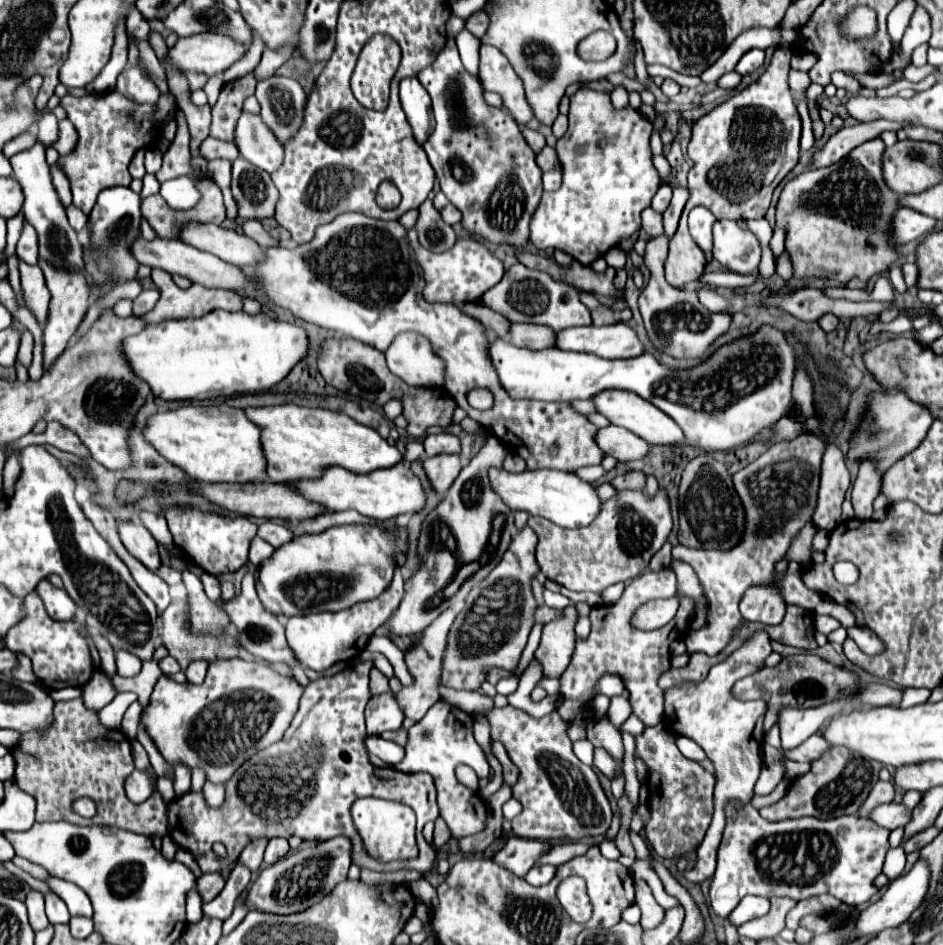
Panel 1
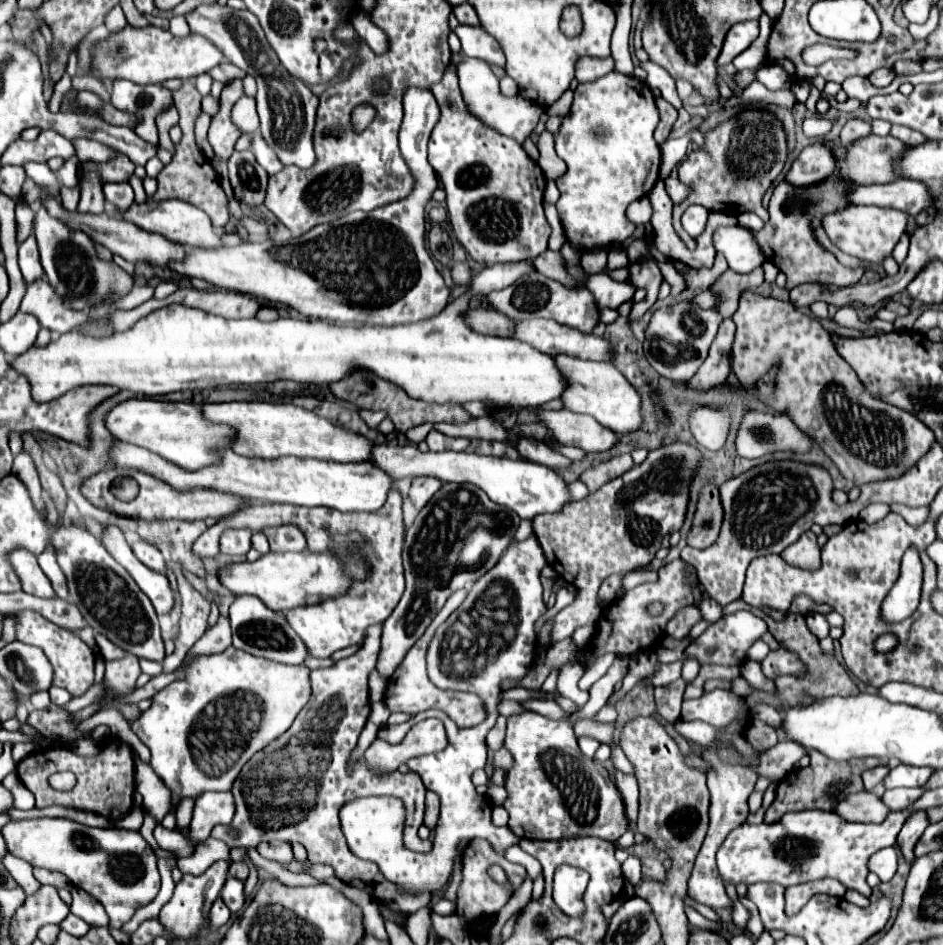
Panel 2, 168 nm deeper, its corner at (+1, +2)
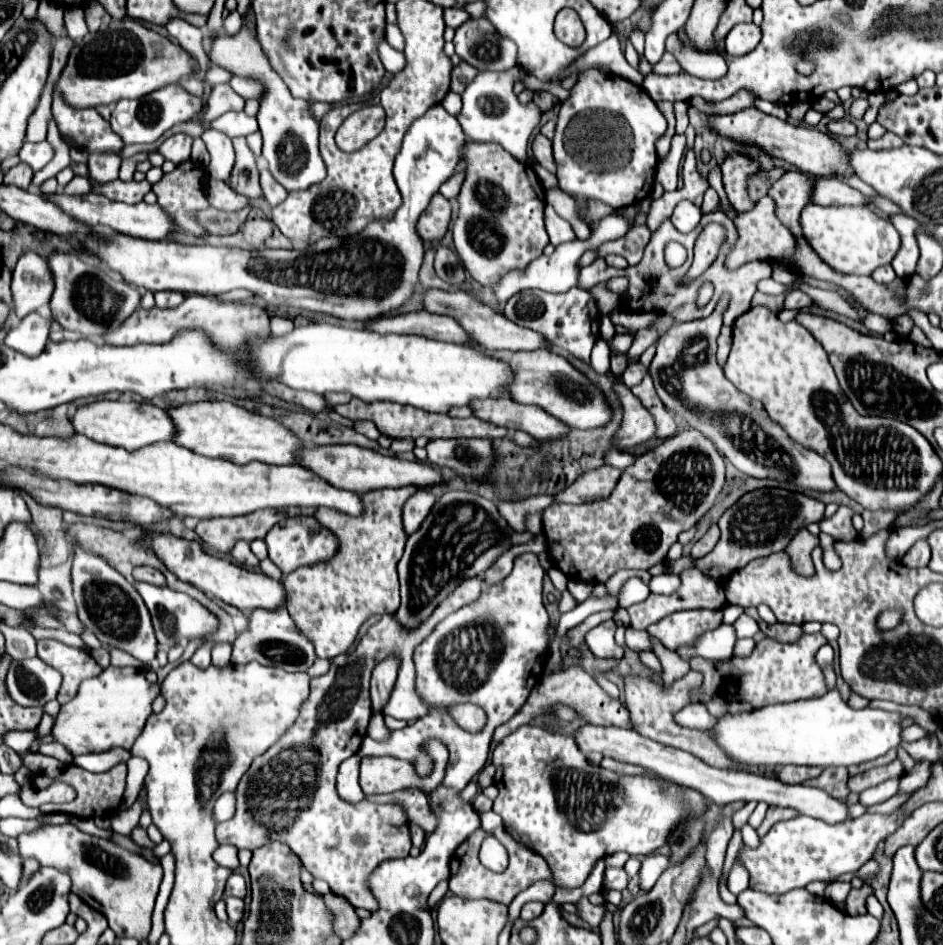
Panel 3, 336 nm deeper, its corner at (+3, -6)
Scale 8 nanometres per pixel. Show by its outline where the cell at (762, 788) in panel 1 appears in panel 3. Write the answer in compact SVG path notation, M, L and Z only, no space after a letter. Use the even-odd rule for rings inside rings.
M744 825L742 827L742 839L744 839L744 845L746 847L758 847L758 843L760 843L758 833L750 825Z

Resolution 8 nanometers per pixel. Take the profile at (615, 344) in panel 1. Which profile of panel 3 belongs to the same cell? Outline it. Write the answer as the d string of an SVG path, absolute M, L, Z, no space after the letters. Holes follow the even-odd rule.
M432 289L432 291L426 291L422 303L424 303L424 309L428 313L448 315L448 317L456 319L460 323L460 327L464 327L464 331L468 331L468 335L472 335L472 339L476 339L476 343L480 343L482 347L488 347L488 349L508 349L508 351L532 351L532 349L548 347L548 343L544 341L544 337L540 333L536 333L532 329L524 329L524 327L508 321L502 313L496 313L488 305L476 301L466 291L460 291L460 289L458 291Z

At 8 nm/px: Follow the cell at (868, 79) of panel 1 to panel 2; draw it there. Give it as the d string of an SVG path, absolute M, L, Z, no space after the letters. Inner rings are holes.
M881 68L874 71L869 77L869 81L877 87L888 86L895 77L893 69Z

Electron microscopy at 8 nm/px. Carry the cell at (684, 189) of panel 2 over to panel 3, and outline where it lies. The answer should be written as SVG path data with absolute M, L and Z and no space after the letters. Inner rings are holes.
M674 135L668 155L658 161L656 179L660 179L664 191L674 191L676 189L676 183L678 183L678 167L680 167L684 149L686 149L686 137L684 135Z

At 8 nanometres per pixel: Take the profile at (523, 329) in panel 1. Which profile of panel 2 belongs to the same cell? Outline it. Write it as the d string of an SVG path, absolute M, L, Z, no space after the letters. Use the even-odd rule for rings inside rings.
M470 309L466 315L466 323L484 335L496 337L512 337L514 335L514 321L494 309Z

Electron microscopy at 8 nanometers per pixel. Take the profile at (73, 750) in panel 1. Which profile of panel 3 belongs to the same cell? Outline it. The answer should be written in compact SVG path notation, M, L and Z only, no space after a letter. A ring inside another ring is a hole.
M120 763L106 773L90 773L80 767L66 767L56 779L50 779L48 775L36 775L34 787L46 789L54 781L62 781L62 783L68 783L70 787L74 787L76 799L72 803L64 803L64 805L46 803L40 807L44 813L66 813L66 815L76 815L76 817L102 817L104 813L114 815L122 803L122 795L124 795L124 787L126 787L126 765Z

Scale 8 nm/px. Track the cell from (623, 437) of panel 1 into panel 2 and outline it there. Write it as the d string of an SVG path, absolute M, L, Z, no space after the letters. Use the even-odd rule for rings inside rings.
M568 409L562 411L540 411L540 421L546 423L550 435L554 435L564 445L582 447L588 453L610 451L620 443L618 435L590 415L578 415Z

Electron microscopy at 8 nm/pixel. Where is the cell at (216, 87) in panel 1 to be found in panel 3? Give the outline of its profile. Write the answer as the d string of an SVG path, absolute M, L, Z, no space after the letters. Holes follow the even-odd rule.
M208 129L208 131L204 131L202 141L206 143L206 147L210 151L210 157L212 157L212 161L206 169L208 179L226 181L230 177L232 167L234 167L234 149L232 149L230 137L226 137L220 131Z

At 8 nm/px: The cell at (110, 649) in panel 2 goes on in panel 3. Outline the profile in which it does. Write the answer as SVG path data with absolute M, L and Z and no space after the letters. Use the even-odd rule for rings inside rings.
M110 649L110 657L112 657L112 665L118 665L118 667L124 667L124 665L134 665L134 667L142 667L142 669L150 669L150 665L142 665L136 657L120 651L120 649Z

